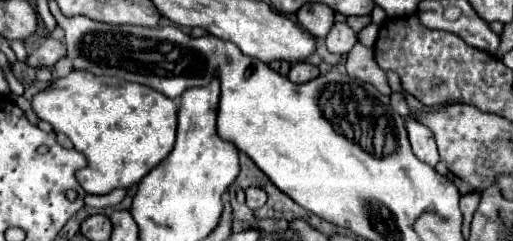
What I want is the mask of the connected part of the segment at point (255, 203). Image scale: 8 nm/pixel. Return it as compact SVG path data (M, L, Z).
M254 186L246 188L246 206L250 210L256 210L256 208L264 206L264 202L266 202L266 192L262 188L254 188Z

